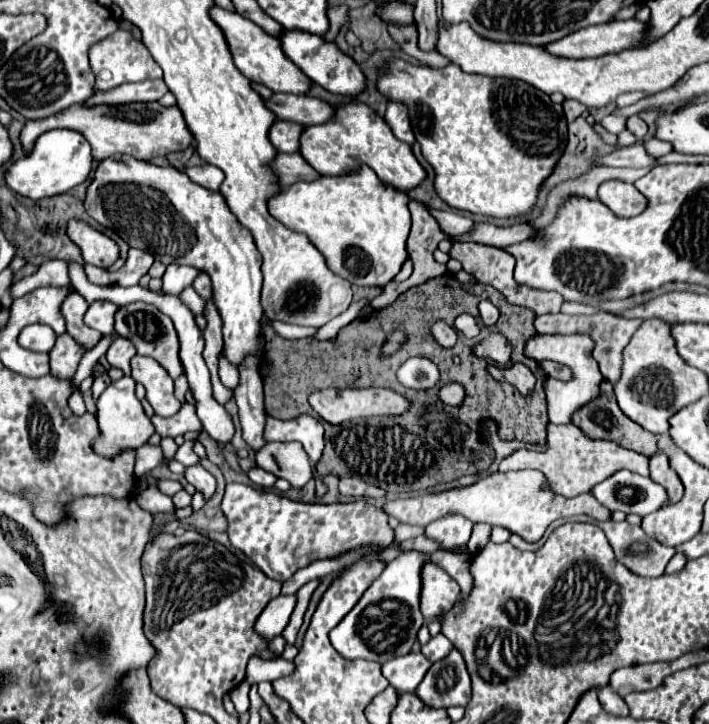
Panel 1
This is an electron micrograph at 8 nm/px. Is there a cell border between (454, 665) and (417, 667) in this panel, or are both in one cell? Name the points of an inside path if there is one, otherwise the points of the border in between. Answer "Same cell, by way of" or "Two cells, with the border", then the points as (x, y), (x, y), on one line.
Two cells, with the border (415, 693), (418, 684), (422, 682), (424, 676), (426, 675), (426, 672), (428, 672), (433, 663)

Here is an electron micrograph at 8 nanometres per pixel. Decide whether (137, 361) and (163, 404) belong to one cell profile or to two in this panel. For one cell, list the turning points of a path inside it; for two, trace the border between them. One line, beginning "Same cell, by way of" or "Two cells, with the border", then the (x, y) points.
Same cell, by way of (146, 381)

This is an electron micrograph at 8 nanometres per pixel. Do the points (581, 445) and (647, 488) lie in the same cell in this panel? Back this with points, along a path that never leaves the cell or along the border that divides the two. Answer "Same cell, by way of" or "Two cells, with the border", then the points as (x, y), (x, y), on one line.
Two cells, with the border (592, 491), (596, 484), (603, 482), (612, 474), (618, 472), (618, 470), (626, 469), (642, 476), (649, 475)

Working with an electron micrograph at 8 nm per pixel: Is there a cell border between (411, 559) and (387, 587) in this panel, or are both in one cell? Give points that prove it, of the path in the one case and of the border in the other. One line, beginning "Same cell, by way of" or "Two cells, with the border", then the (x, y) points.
Same cell, by way of (396, 573)

